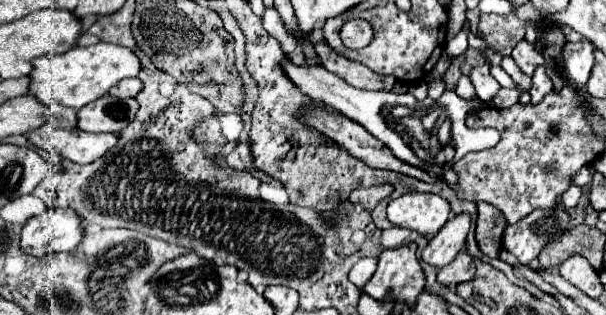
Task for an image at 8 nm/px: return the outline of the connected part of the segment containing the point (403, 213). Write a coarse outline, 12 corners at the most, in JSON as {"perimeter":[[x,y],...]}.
{"perimeter":[[405,193],[387,219],[433,237],[449,219],[449,203],[431,193]]}

